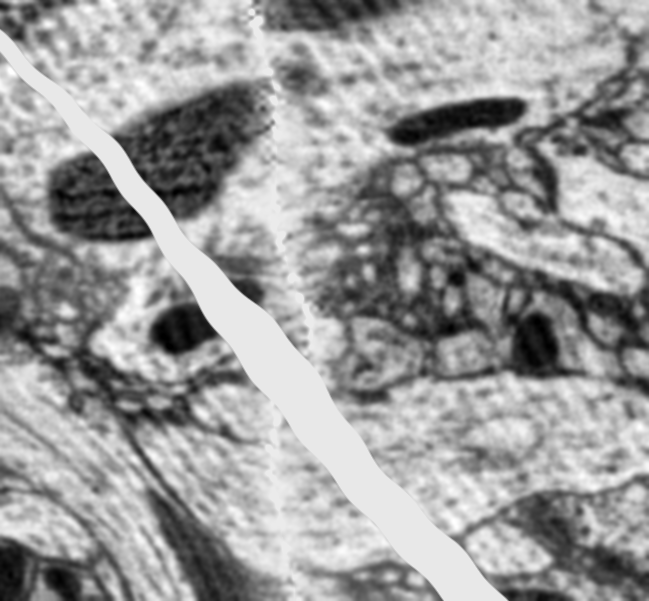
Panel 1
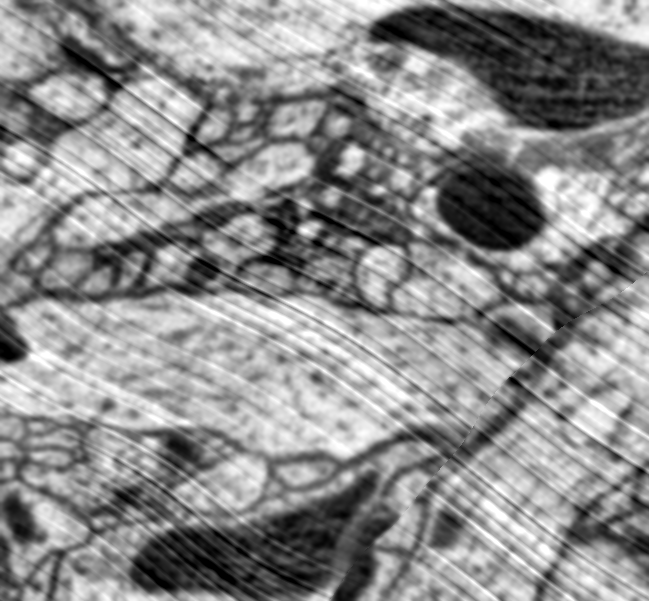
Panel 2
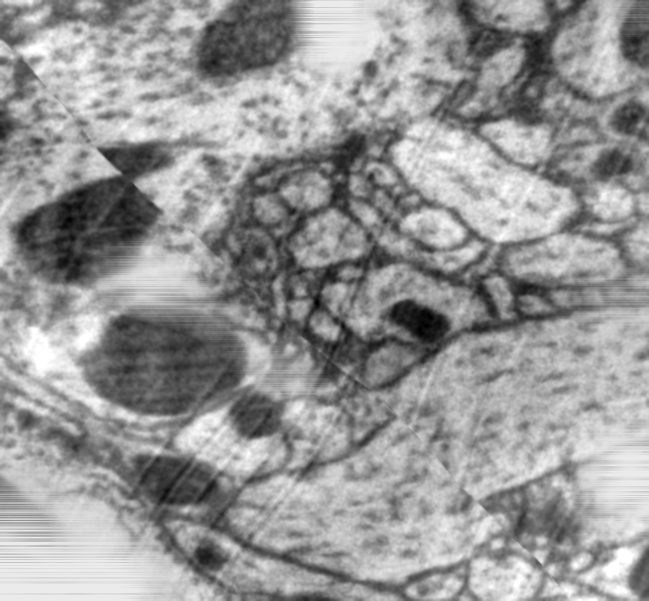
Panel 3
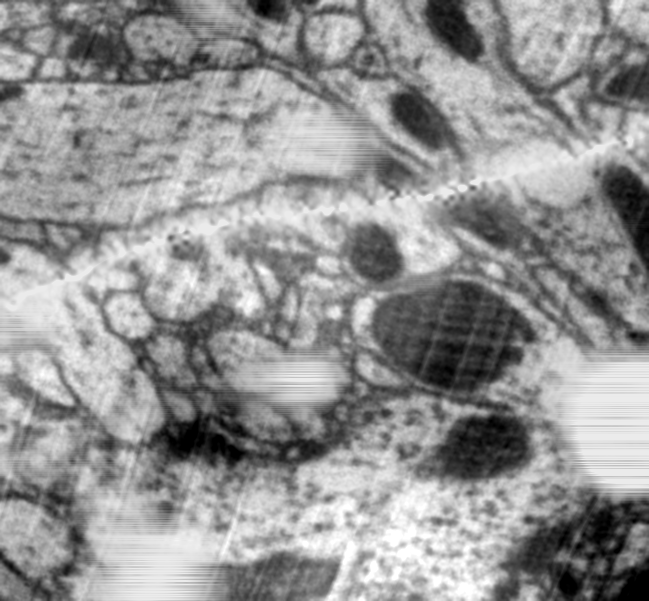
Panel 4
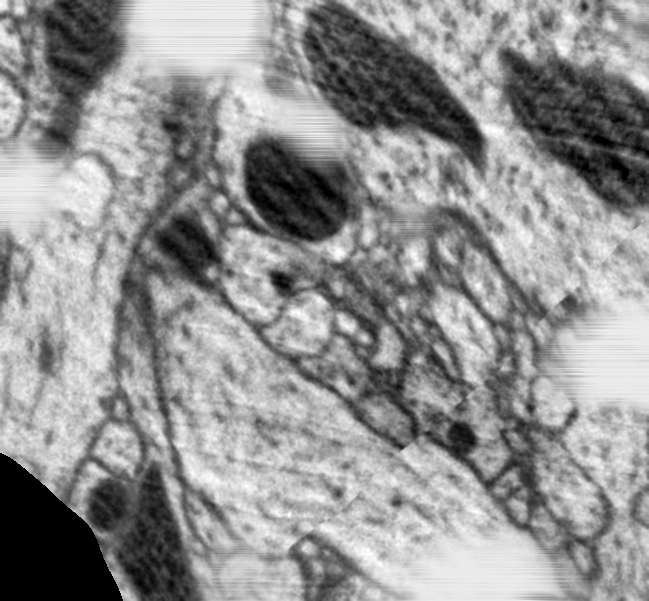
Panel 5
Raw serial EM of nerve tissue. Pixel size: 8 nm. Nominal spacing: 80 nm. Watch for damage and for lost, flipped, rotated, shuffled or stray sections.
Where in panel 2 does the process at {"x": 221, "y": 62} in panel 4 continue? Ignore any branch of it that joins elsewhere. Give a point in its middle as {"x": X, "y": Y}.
{"x": 305, "y": 474}

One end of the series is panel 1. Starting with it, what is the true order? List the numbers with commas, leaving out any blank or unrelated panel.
1, 2, 5, 3, 4

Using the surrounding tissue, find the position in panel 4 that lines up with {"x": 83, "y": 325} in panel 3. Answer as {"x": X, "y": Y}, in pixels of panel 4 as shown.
{"x": 513, "y": 377}

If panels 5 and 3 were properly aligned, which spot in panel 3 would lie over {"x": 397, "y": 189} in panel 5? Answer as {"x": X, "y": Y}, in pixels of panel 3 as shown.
{"x": 227, "y": 276}

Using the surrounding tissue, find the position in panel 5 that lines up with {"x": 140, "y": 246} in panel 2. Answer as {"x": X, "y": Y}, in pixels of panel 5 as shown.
{"x": 520, "y": 474}

